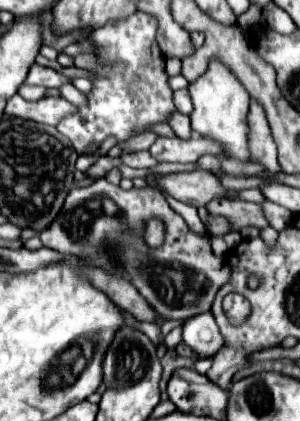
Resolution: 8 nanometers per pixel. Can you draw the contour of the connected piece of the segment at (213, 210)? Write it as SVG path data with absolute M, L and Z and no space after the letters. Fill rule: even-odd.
M214 198L212 202L206 204L206 210L210 216L226 218L232 224L234 232L242 230L244 226L256 226L256 228L268 226L260 204L228 200L228 198Z

